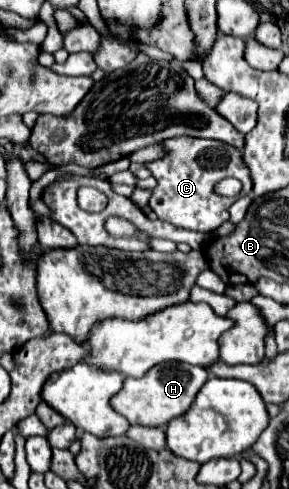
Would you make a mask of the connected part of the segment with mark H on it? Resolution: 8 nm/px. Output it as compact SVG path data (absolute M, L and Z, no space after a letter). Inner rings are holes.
M162 362L142 378L126 378L124 390L112 398L112 408L126 416L130 424L166 426L172 418L182 416L190 408L206 380L208 372L200 366L188 366L184 362Z

